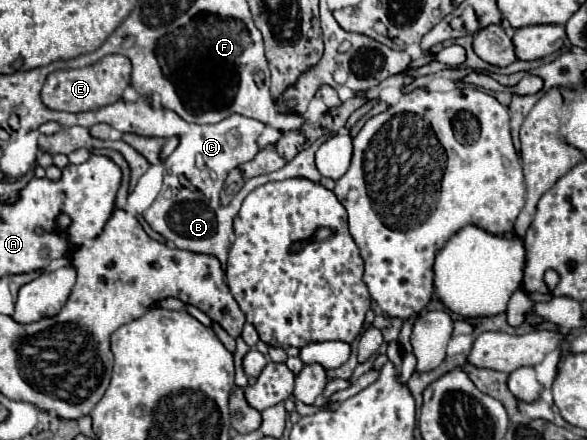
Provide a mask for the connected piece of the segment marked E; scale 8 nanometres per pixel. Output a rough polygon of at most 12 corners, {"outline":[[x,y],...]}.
{"outline":[[109,55],[53,71],[41,101],[53,111],[97,111],[121,101],[131,61]]}

